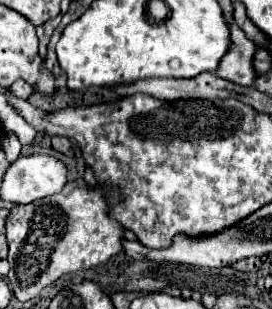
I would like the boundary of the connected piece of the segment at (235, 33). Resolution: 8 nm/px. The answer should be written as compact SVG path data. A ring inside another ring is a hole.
M230 23L230 49L226 57L222 57L218 69L214 75L232 81L236 85L252 85L256 79L254 67L252 67L252 57L254 57L256 45L244 35L244 31L236 25Z

